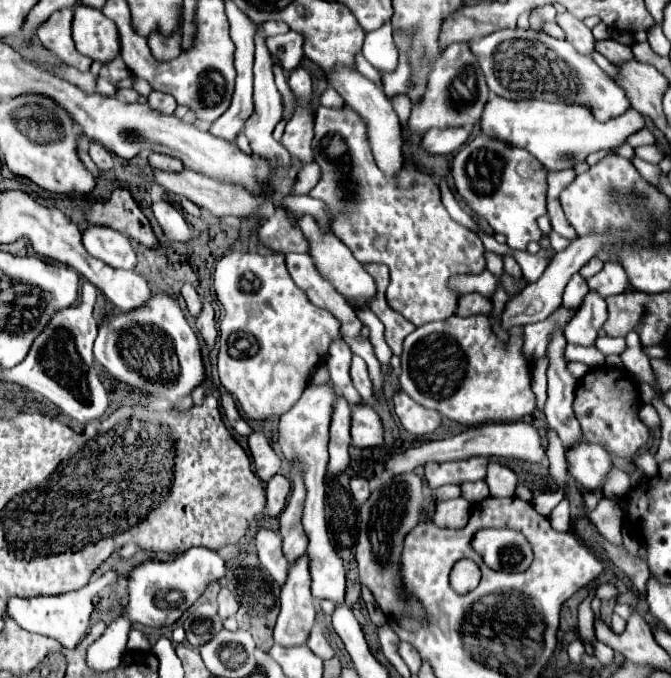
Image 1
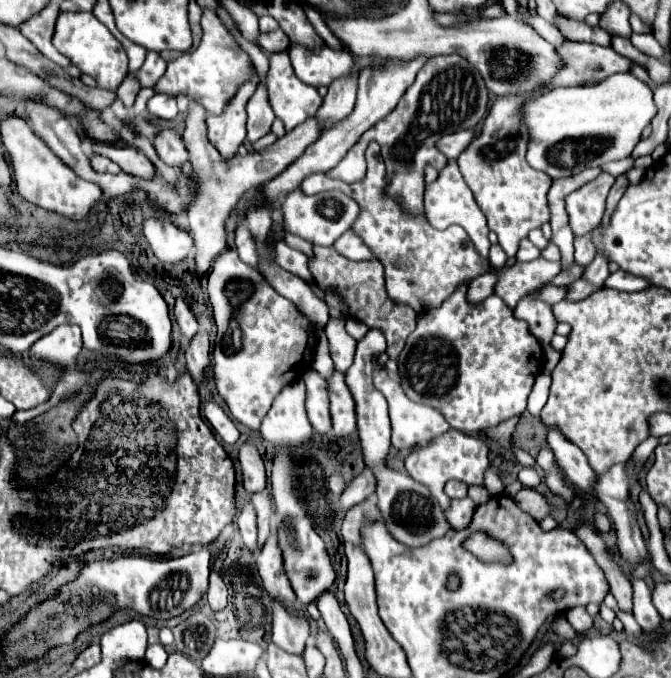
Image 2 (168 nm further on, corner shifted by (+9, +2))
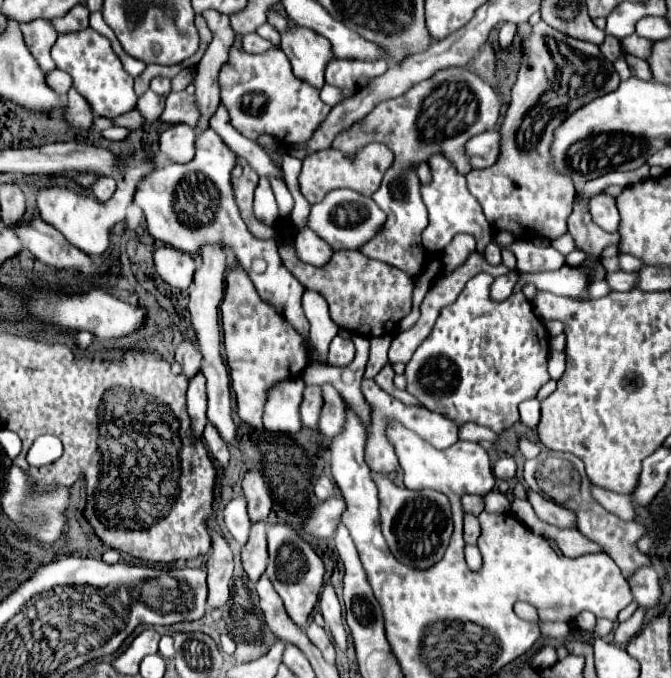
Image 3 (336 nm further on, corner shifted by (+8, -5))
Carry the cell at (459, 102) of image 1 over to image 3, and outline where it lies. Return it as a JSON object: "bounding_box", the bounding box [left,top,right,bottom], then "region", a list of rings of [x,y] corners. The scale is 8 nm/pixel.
{"bounding_box":[331,66,501,276],"region":[[[463,66],[437,72],[437,76],[423,80],[421,84],[409,88],[409,92],[379,102],[371,114],[337,134],[331,148],[337,148],[345,154],[353,154],[369,142],[383,142],[395,154],[395,162],[389,172],[385,172],[381,188],[373,194],[373,200],[377,200],[387,214],[387,222],[383,232],[369,240],[365,248],[361,248],[367,258],[391,264],[409,276],[417,276],[423,270],[425,248],[421,244],[421,232],[427,226],[427,212],[419,194],[419,178],[413,172],[413,166],[427,162],[433,152],[445,152],[447,156],[453,156],[457,170],[467,174],[471,170],[465,152],[467,140],[485,130],[493,130],[499,114],[501,104],[495,90]]]}

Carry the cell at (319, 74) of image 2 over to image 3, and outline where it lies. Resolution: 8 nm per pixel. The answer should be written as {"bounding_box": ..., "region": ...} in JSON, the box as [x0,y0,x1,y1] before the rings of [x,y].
{"bounding_box":[279,26,333,88],"region":[[[293,26],[281,34],[279,48],[287,54],[297,78],[309,80],[309,84],[315,88],[323,86],[325,64],[333,58],[329,42],[323,36],[309,28]]]}

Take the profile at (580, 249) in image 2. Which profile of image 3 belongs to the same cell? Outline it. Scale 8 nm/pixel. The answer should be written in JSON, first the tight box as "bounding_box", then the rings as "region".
{"bounding_box":[569,196,619,258],"region":[[[577,196],[573,212],[569,216],[569,234],[575,238],[577,248],[593,258],[597,258],[601,254],[601,250],[607,244],[619,244],[619,234],[613,232],[605,232],[601,230],[593,220],[591,220],[591,212],[589,212],[589,198],[581,198]]]}

